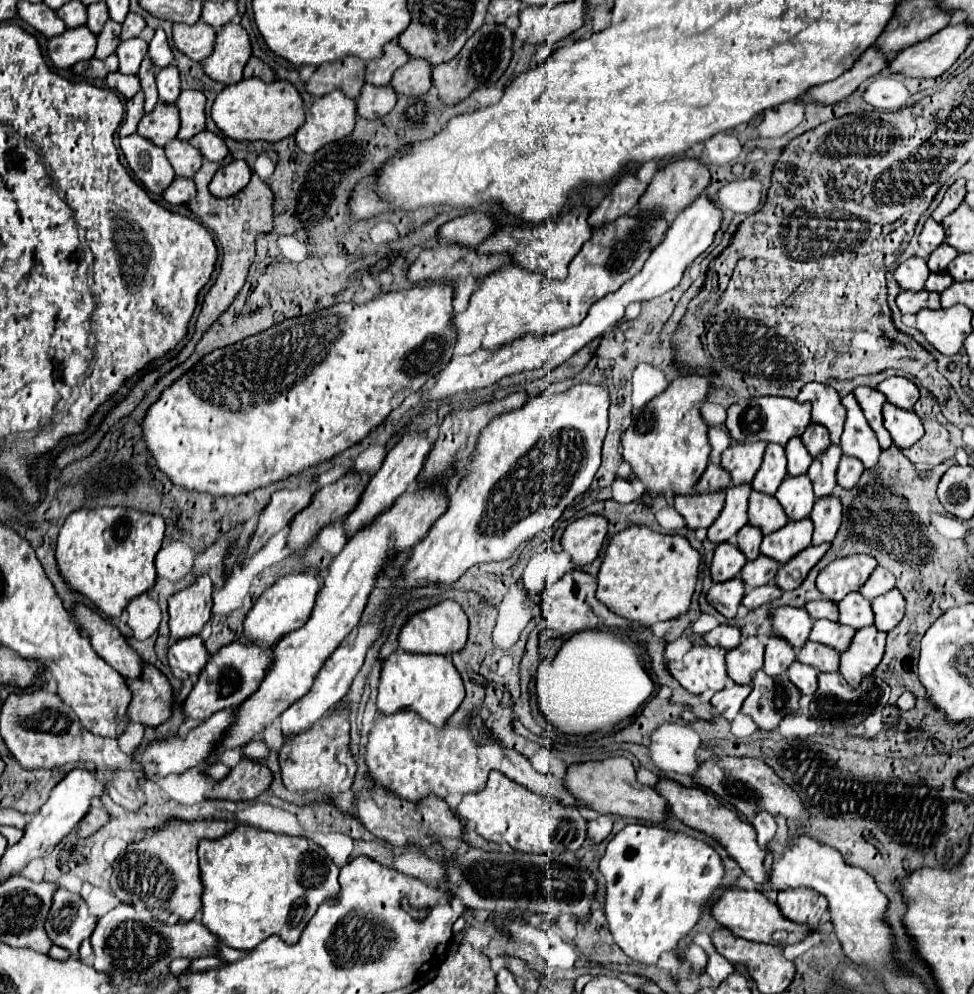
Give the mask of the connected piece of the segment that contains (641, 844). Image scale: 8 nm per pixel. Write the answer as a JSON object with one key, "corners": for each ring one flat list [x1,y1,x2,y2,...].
{"corners":[[626,825,606,847,600,861,606,877,606,919,618,947,636,963,656,965,664,951,676,949,678,941,698,923,702,911,712,903,724,877,722,859,702,839,666,831,656,825]]}

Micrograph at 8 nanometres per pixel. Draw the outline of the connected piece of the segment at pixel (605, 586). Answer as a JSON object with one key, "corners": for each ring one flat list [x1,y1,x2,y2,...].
{"corners":[[628,527,616,533,608,543,608,549,604,553,598,571,596,599,604,603,612,613,628,621,638,621,646,627,658,621,670,621,688,611,690,599,694,595,694,585,698,579,698,567,700,567,700,553,690,547,688,539,680,535,662,535,648,527]]}

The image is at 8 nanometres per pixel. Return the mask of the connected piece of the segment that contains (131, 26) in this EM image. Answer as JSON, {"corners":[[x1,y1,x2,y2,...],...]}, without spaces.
{"corners":[[128,13,126,21,122,23,122,33,120,33,120,41,126,41,126,39,132,39,132,37,138,37,142,33,142,29,146,27,146,21,136,15,136,13]]}

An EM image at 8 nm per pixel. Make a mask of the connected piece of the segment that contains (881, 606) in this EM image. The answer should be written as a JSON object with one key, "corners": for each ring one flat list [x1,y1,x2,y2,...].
{"corners":[[892,589,890,593,878,597,872,601,872,611,874,611,874,627,878,631,888,633,894,629,900,619,904,617,904,597,898,589]]}

